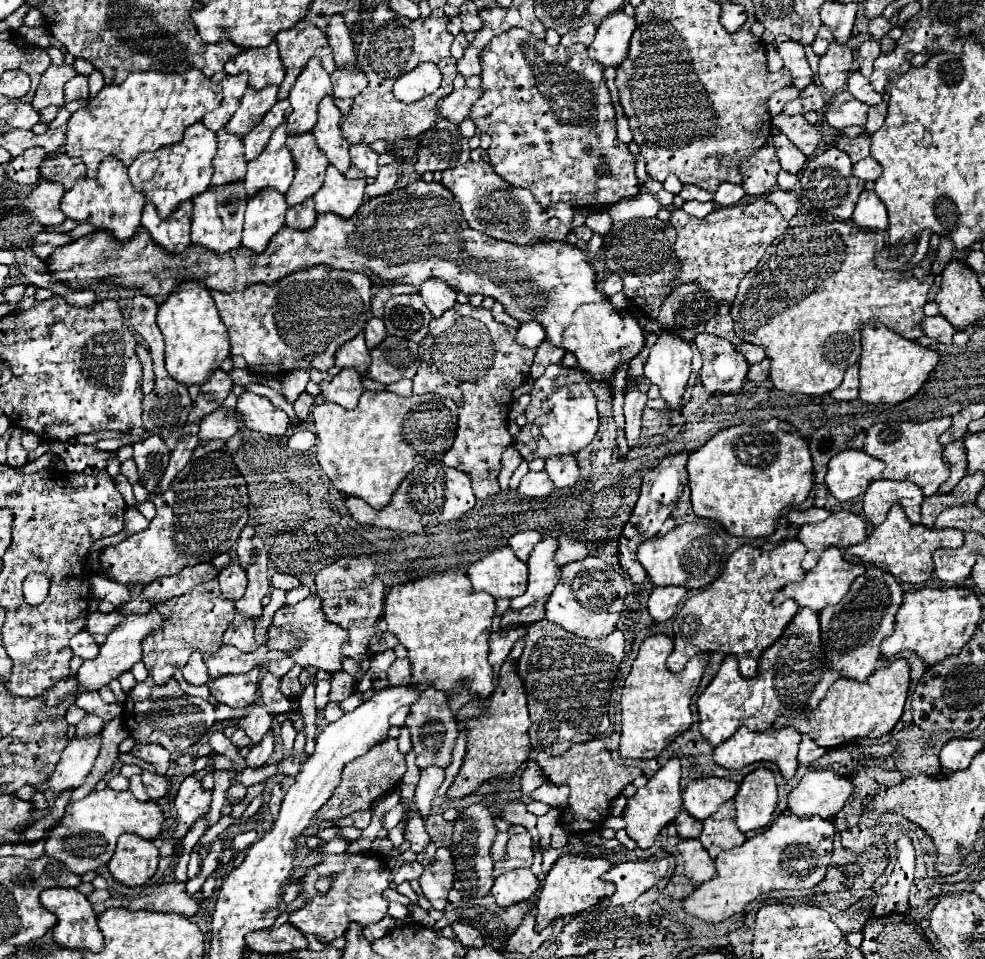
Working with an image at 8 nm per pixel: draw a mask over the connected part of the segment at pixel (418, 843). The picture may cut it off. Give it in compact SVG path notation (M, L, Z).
M413 813L407 819L407 829L405 829L405 839L411 843L411 851L421 853L425 851L425 847L431 843L429 833L425 831L425 821L419 813Z

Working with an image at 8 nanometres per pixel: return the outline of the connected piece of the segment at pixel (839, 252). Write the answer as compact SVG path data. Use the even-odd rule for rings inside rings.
M797 213L789 221L785 235L775 239L757 267L743 277L731 303L733 329L741 341L765 347L767 357L771 359L769 379L777 389L807 395L831 393L841 385L845 369L859 361L861 343L857 341L861 327L867 323L883 323L905 339L917 339L923 335L923 307L933 285L929 257L917 265L917 277L908 278L913 269L902 274L899 271L877 271L873 261L877 251L883 251L883 237L875 231L851 227L849 221L825 221L815 213Z

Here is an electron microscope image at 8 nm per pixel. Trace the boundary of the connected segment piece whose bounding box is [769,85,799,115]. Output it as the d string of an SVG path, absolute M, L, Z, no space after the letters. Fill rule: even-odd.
M793 85L791 87L785 87L785 89L777 91L777 93L773 93L771 99L769 99L769 113L771 115L779 115L783 111L785 103L789 103L789 101L793 101L797 97L799 97L799 91Z

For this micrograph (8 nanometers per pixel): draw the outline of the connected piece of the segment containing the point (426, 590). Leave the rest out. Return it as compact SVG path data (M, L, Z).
M443 571L429 575L419 581L403 583L391 589L385 597L383 619L389 625L389 633L393 633L401 645L407 649L407 657L411 661L411 683L417 683L421 691L429 687L437 687L439 691L457 691L457 683L465 681L469 691L473 691L481 701L487 701L495 689L493 685L493 669L487 661L489 655L489 633L491 633L491 617L495 613L495 599L485 595L483 591L473 591L469 577L461 571Z

